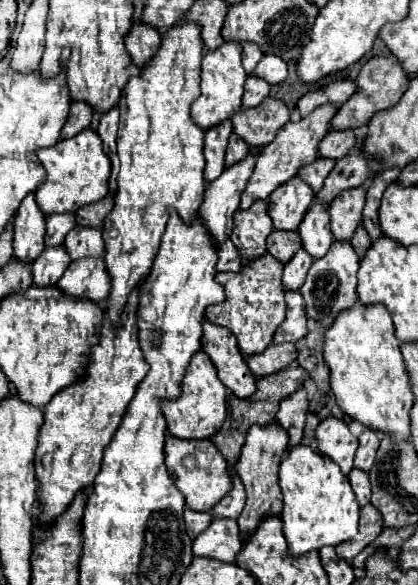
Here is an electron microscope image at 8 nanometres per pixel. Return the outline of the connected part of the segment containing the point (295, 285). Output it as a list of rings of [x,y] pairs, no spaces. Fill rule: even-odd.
[[[298,250],[294,258],[284,264],[284,276],[282,276],[284,290],[300,290],[310,266],[312,258],[306,254],[306,250]]]

